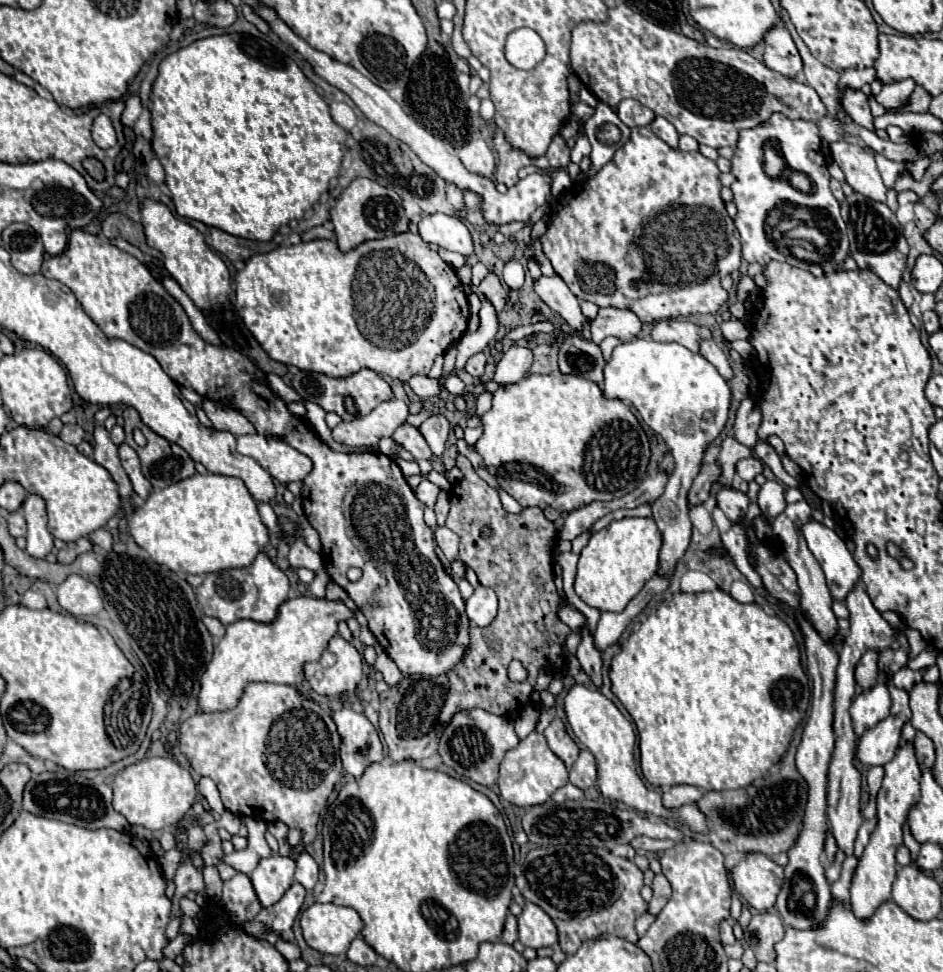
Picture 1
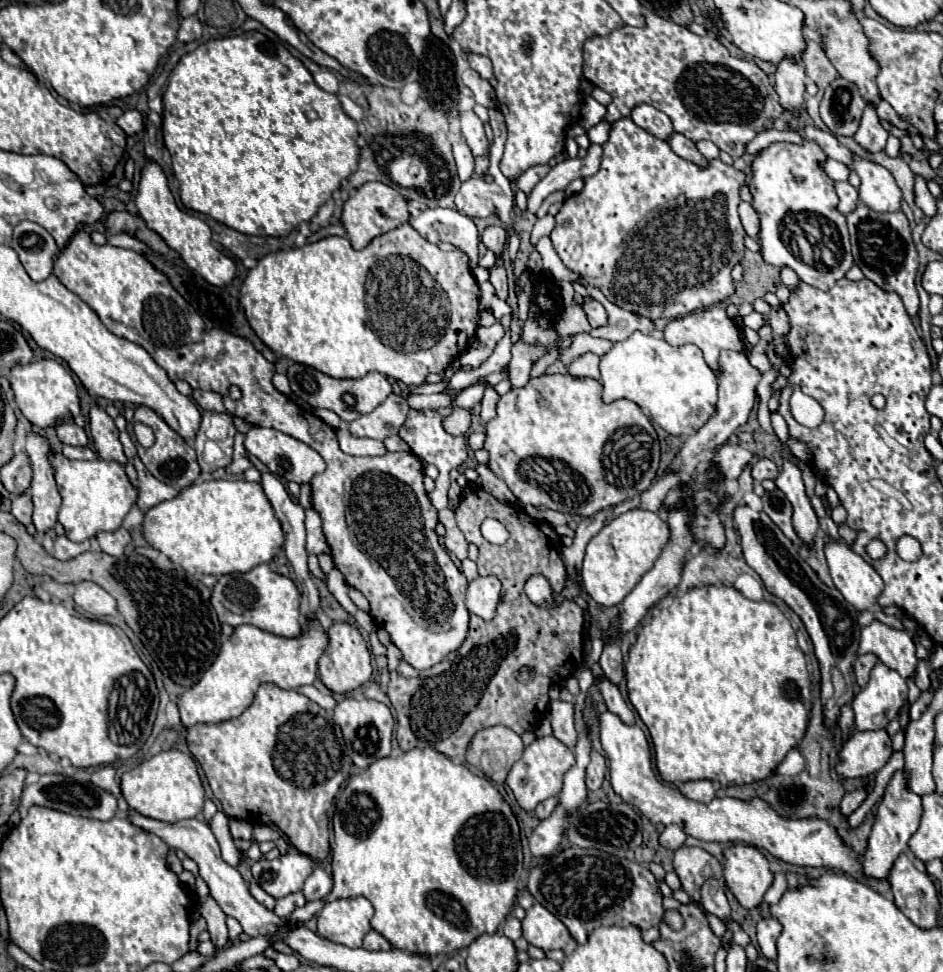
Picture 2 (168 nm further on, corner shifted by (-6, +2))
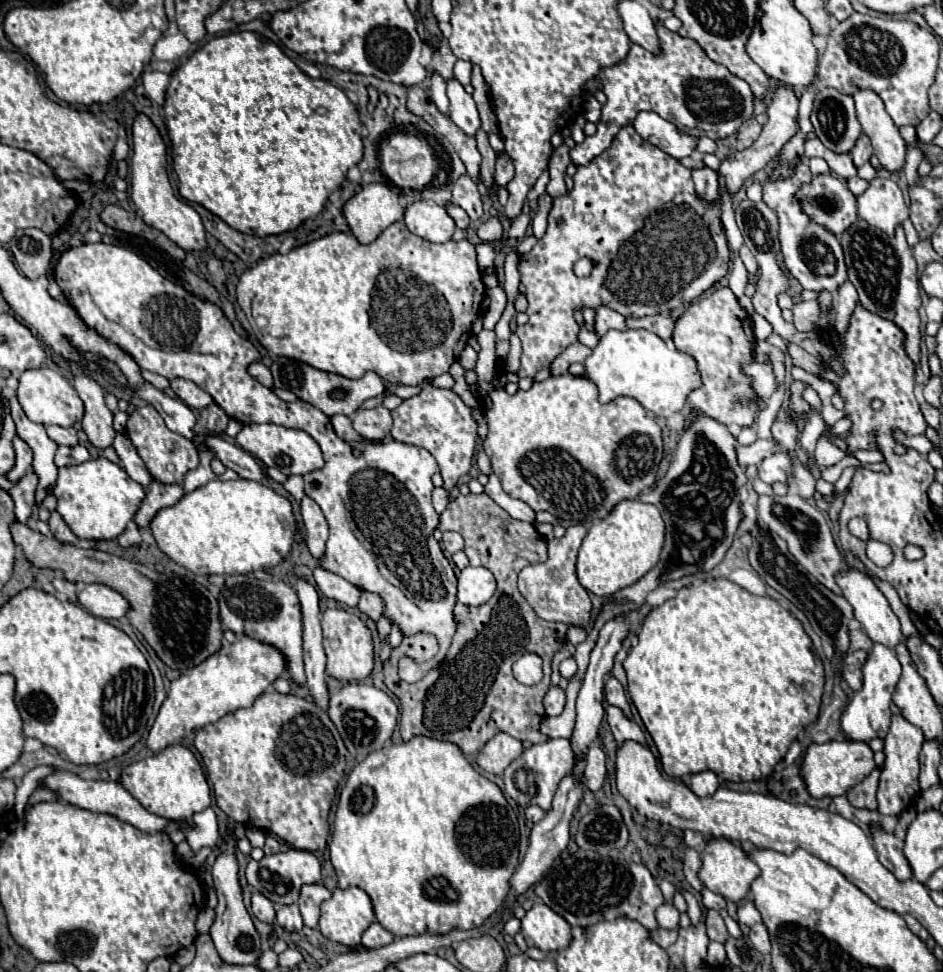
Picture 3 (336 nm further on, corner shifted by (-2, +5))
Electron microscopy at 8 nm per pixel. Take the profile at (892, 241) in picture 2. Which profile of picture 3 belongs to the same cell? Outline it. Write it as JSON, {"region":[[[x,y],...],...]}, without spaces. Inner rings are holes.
{"region":[[[858,220],[852,224],[840,238],[844,256],[846,256],[846,268],[848,268],[848,280],[858,290],[858,300],[866,310],[872,310],[872,314],[880,314],[880,318],[888,318],[900,326],[904,332],[904,350],[908,358],[912,358],[914,368],[918,368],[920,362],[920,343],[922,335],[918,308],[922,304],[920,292],[918,292],[918,278],[916,278],[916,262],[912,258],[912,250],[906,244],[906,236],[902,228],[896,228],[896,236],[888,238],[884,232],[868,226],[864,220]]]}

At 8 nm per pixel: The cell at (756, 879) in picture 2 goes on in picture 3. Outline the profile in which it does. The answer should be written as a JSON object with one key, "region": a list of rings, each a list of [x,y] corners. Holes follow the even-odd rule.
{"region":[[[714,838],[714,840],[706,842],[706,846],[702,850],[702,866],[698,870],[698,878],[704,888],[724,896],[726,900],[740,902],[748,894],[750,884],[754,882],[754,878],[758,878],[758,874],[760,874],[760,868],[742,852],[742,848],[738,848],[730,840]]]}

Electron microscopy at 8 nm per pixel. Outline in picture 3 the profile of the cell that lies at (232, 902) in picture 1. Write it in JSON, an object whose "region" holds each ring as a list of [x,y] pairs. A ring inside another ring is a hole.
{"region":[[[254,892],[254,896],[252,896],[252,914],[260,922],[266,922],[266,924],[274,926],[274,920],[276,920],[274,904],[268,898],[264,898],[260,892]]]}

